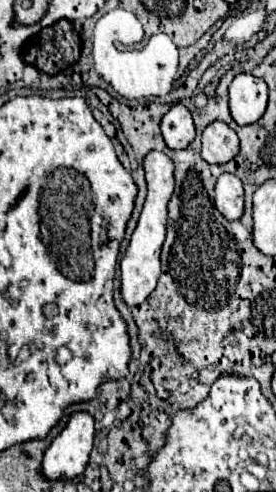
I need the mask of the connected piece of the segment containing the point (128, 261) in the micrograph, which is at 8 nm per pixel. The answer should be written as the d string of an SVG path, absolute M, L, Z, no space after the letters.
M149 152L143 160L145 180L147 180L147 198L137 222L135 232L131 234L131 242L121 258L121 296L129 308L139 306L147 300L147 296L155 290L157 278L161 274L161 244L165 240L165 222L167 222L167 202L173 194L175 180L173 180L173 162L163 152Z

